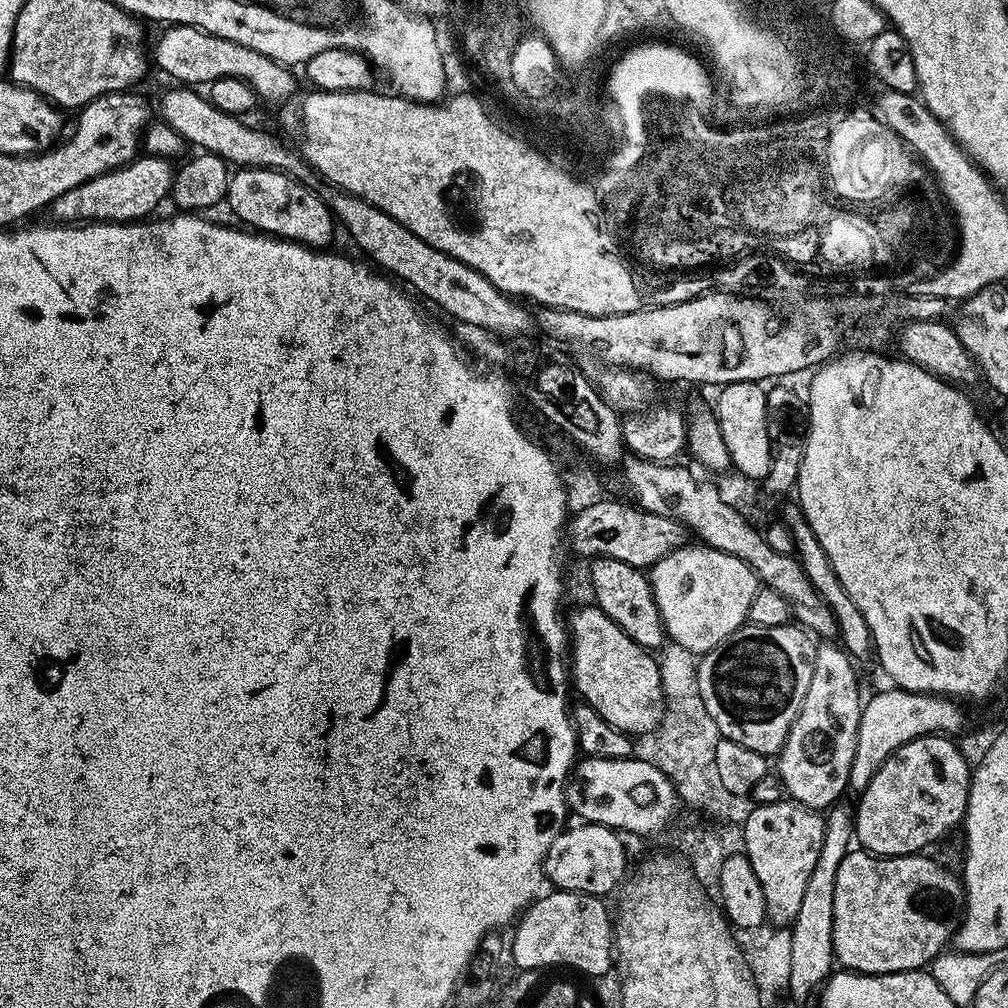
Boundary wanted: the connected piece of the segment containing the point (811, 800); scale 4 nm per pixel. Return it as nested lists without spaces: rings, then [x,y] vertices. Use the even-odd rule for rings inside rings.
[[[824,642],[816,649],[816,661],[812,667],[812,677],[810,678],[810,690],[806,690],[806,698],[802,702],[802,706],[798,710],[798,714],[794,718],[794,722],[790,726],[790,734],[786,738],[786,742],[782,746],[782,750],[778,753],[774,760],[774,768],[781,778],[783,787],[786,789],[787,795],[795,800],[797,804],[802,804],[806,808],[813,810],[825,810],[836,799],[839,798],[843,792],[848,788],[848,775],[852,769],[854,762],[854,750],[856,749],[856,739],[858,738],[858,726],[860,725],[860,709],[862,707],[862,696],[860,700],[860,684],[856,681],[856,668],[852,656],[844,650],[839,643],[828,644],[832,642]]]

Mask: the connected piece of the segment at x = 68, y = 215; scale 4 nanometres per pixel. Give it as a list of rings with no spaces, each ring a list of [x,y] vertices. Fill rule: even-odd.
[[[137,155],[129,164],[123,164],[122,167],[98,178],[90,178],[90,182],[82,182],[82,186],[66,190],[62,198],[54,198],[50,206],[53,216],[51,219],[64,226],[72,226],[77,222],[127,224],[143,221],[155,213],[152,211],[164,199],[169,199],[174,175],[172,162],[171,159],[162,156]]]

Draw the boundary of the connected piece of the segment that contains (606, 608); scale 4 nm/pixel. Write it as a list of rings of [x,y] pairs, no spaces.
[[[593,557],[589,564],[590,584],[597,607],[636,644],[649,650],[659,649],[665,643],[666,633],[649,577],[641,569],[616,559]]]

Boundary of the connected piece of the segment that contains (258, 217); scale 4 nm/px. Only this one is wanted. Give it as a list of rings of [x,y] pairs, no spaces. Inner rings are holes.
[[[269,168],[237,169],[229,177],[225,203],[242,220],[241,223],[261,233],[293,240],[317,250],[329,247],[336,231],[336,222],[328,205],[313,189],[284,172]]]

